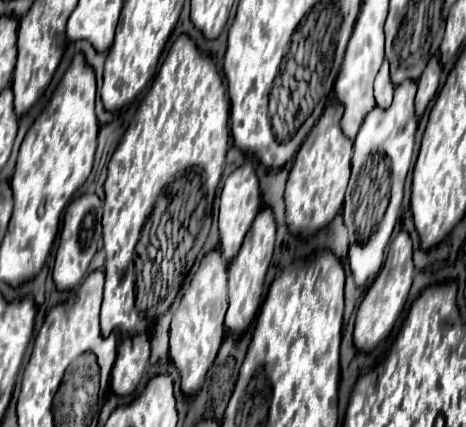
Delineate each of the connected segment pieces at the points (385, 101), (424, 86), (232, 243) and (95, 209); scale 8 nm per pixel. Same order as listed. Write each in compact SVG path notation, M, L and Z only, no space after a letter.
M384 61L376 79L374 79L374 99L376 99L378 107L388 109L392 103L392 93L394 93L394 85L392 85L390 75L388 75L388 63Z
M432 55L424 73L418 79L418 93L416 93L416 115L420 117L426 109L426 105L432 101L432 97L436 95L438 89L438 81L440 81L440 63L438 57Z
M246 161L244 165L240 165L238 169L234 169L222 187L222 195L220 195L220 249L224 253L224 257L230 261L236 253L238 247L242 245L242 239L246 235L246 231L250 229L256 213L260 211L262 201L260 201L260 187L258 187L258 177L254 173L252 161Z
M84 193L68 205L60 231L60 241L52 269L52 279L60 291L68 291L82 283L88 263L96 253L100 237L102 237L102 201L96 193Z

